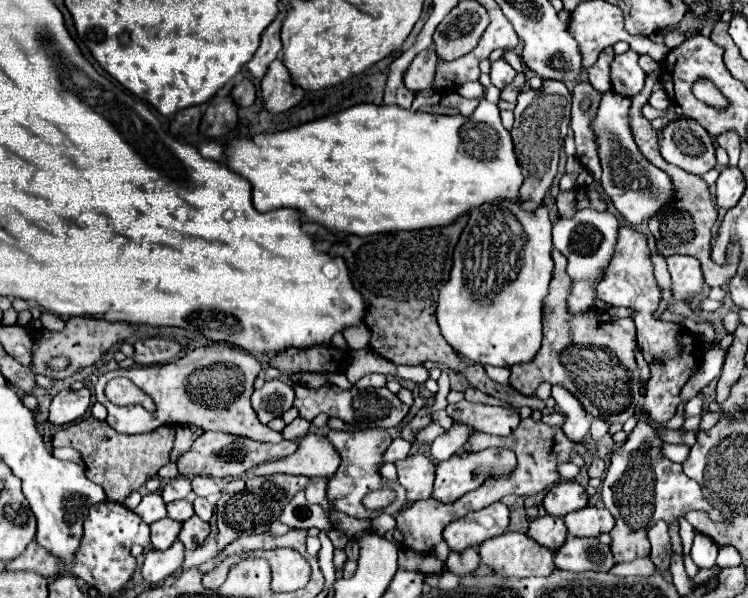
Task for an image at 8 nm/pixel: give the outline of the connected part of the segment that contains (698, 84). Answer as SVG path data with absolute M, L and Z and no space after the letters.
M696 80L692 86L692 92L698 100L714 106L714 108L726 108L728 100L718 94L718 88L710 80Z

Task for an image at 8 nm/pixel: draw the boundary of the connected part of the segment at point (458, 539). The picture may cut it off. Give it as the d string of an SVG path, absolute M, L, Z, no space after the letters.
M494 502L482 510L470 512L450 522L444 528L444 540L454 552L456 550L462 552L466 548L478 548L484 540L506 532L508 516L510 516L508 506L502 502Z

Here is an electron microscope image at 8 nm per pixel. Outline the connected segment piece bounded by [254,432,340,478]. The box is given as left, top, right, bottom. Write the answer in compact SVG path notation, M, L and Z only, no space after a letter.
M310 432L300 440L298 450L294 454L282 460L260 464L254 472L256 476L270 476L276 472L284 472L284 474L332 478L338 466L340 466L340 456L334 450L334 446L328 442L328 438Z

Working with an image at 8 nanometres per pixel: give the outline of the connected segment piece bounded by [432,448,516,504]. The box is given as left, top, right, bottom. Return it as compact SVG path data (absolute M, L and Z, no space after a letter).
M490 448L490 450L476 452L476 454L468 454L468 452L454 454L452 458L444 460L444 462L438 462L438 466L436 466L436 482L434 482L432 498L436 498L438 502L444 502L444 504L454 502L454 500L462 498L464 494L482 486L488 476L492 476L492 474L506 476L506 474L512 472L514 466L516 466L514 452L504 450L504 448Z

